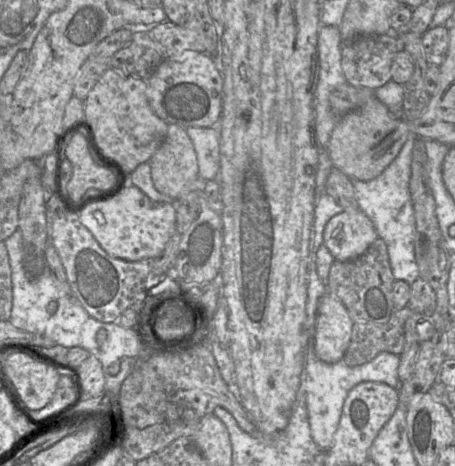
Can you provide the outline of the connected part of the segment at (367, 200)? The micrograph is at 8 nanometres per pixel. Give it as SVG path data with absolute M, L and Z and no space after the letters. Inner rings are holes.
M410 134L395 159L376 178L369 181L352 179L359 209L371 220L378 237L380 237L387 246L390 267L395 280L403 280L409 285L420 277L414 254L415 220L412 200L409 192L412 150L415 141L418 138L419 137L417 135Z

